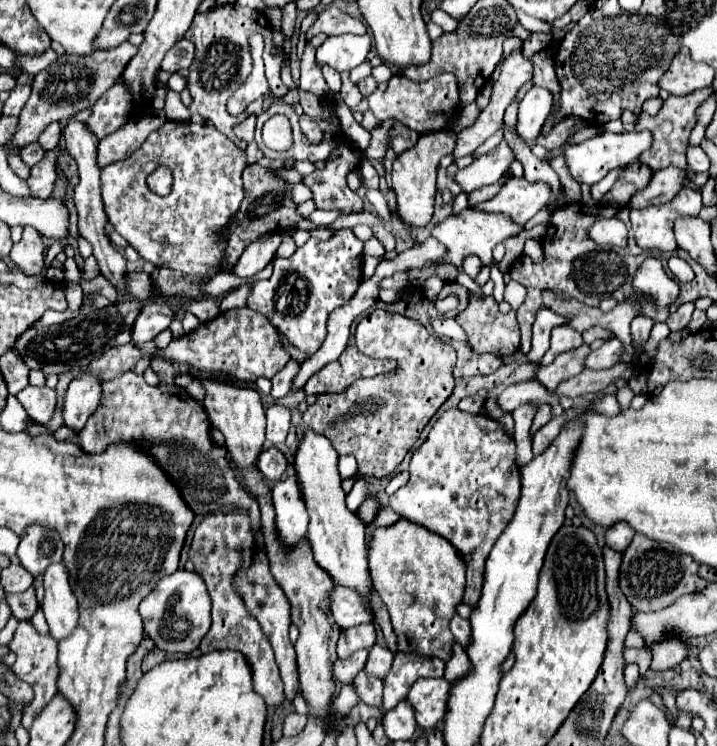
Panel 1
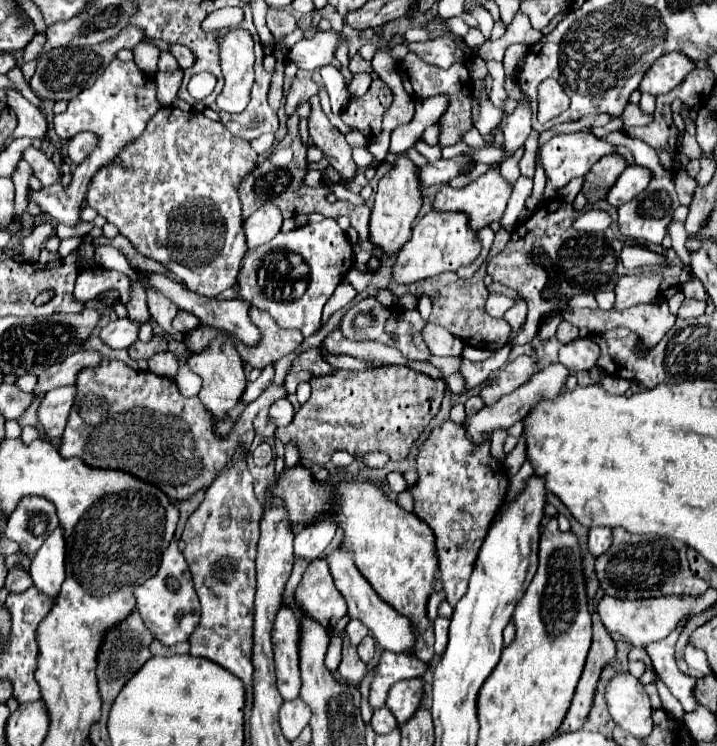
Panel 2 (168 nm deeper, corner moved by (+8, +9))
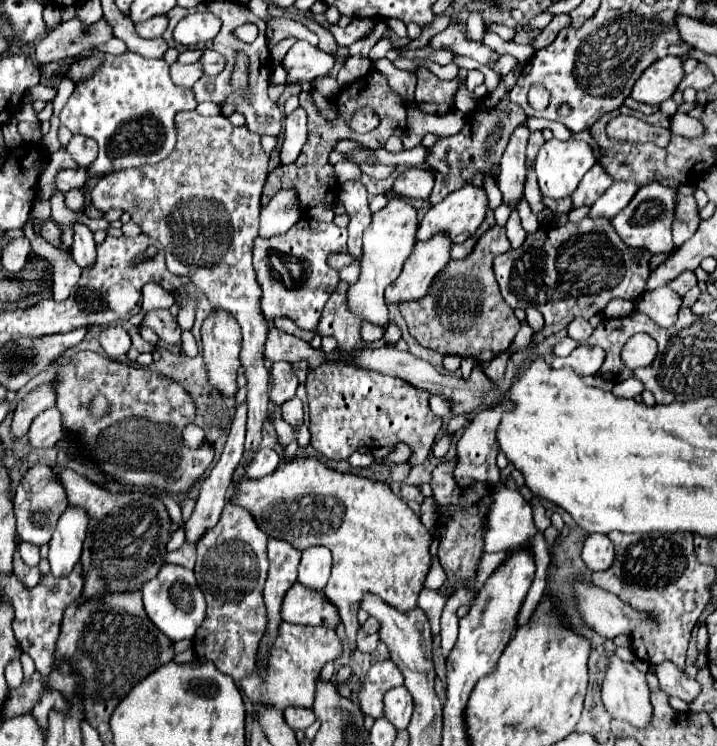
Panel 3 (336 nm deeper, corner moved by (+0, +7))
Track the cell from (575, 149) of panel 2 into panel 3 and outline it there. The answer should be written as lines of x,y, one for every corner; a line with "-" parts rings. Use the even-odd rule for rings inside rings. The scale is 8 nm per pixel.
550,139
546,141
538,155
536,155
536,163
534,163
534,171
538,177
538,187
542,191
544,197
552,197
552,199
560,199
560,197
568,197
572,195
572,191
578,187
580,179
584,177
584,173
596,163
594,151
590,149
590,145
586,145
580,139
568,139
568,141
560,141
560,139

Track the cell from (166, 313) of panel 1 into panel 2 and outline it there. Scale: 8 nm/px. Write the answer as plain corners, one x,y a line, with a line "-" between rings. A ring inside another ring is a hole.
124,317
124,319
116,319
108,323
106,327
102,327
100,337
112,349
124,349
124,347
130,347
138,339
138,331
140,331
140,323

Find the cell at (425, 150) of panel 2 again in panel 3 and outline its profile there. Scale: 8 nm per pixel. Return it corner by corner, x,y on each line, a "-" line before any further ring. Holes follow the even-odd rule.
490,176
484,178
484,186
487,190
489,208
494,211
502,204
502,193
499,190
498,184

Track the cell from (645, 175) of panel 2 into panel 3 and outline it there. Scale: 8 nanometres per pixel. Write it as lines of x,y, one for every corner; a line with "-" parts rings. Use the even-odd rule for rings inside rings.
612,183
594,205
590,205
588,217
596,219
596,217
606,217
612,219
614,215
618,215
632,199
632,195
638,189
632,187
632,183

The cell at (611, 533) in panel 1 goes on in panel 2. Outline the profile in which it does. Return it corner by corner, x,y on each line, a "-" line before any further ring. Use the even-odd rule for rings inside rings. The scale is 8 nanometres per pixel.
592,527
588,535
588,549
592,555
602,555
612,545
612,529
610,527

